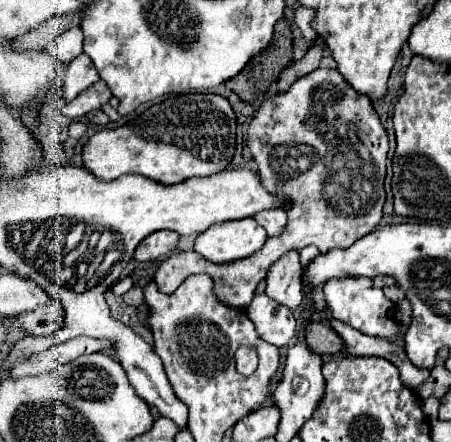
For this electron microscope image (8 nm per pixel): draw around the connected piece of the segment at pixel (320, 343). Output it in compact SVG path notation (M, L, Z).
M311 322L305 328L305 340L307 340L307 346L319 356L335 354L343 346L343 340L339 338L339 334L327 328L323 322Z

